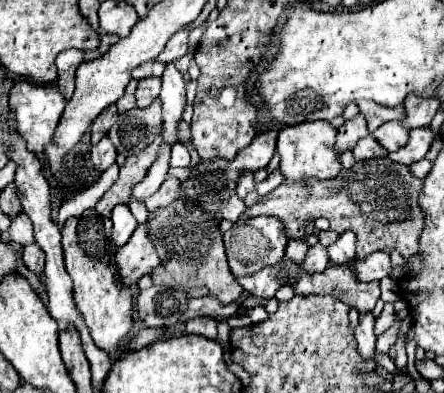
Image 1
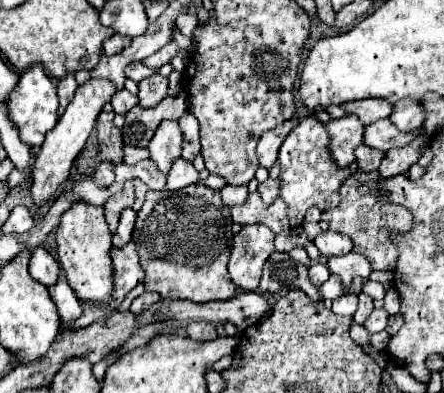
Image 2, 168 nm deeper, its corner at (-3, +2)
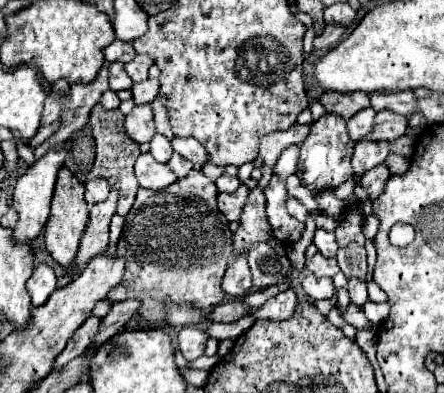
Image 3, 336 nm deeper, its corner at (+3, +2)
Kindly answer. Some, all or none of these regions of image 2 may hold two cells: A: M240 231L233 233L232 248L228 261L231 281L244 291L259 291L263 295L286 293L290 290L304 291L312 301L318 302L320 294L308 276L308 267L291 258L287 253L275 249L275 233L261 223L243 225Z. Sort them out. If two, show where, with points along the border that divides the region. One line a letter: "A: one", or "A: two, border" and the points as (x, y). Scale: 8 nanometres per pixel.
A: two, border (275, 249), (263, 264), (258, 290)

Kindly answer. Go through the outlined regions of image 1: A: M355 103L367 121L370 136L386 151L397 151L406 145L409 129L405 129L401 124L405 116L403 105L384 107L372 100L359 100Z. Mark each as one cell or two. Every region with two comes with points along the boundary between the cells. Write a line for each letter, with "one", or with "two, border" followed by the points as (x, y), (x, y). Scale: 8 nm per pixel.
A: two, border (400, 122), (395, 119), (387, 121), (369, 132)

